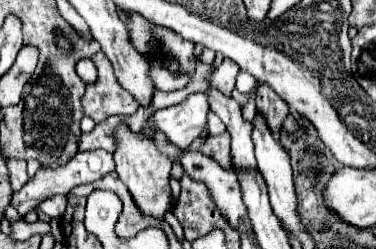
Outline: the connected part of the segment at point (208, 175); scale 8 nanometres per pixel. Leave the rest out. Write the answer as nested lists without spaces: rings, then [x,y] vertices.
[[[199,151],[183,153],[179,159],[189,177],[207,185],[213,195],[213,201],[217,203],[217,209],[229,221],[229,225],[233,229],[251,231],[251,223],[241,199],[241,189],[235,173],[221,169],[211,157],[205,157]]]

